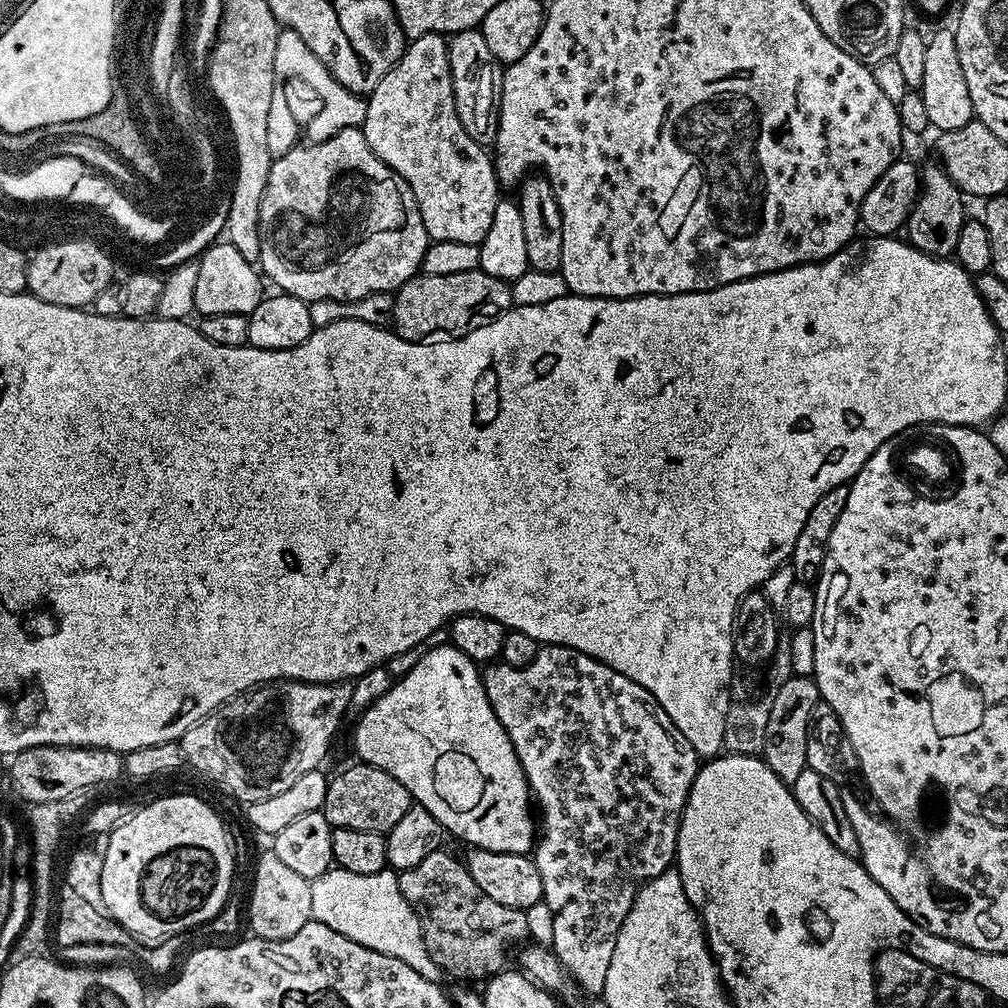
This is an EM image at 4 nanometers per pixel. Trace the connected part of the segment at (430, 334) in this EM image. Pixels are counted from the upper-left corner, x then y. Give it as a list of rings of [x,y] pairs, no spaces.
[[[479,268],[462,274],[426,276],[417,274],[397,288],[392,301],[391,327],[396,335],[415,344],[434,340],[451,340],[464,336],[478,326],[488,324],[513,307],[512,285]]]

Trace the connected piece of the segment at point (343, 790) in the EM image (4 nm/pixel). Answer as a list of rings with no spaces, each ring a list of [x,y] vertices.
[[[352,762],[345,772],[340,772],[329,779],[326,790],[326,802],[322,809],[326,822],[333,828],[349,828],[350,830],[370,830],[387,833],[412,808],[414,801],[410,790],[394,778],[394,774],[386,774],[378,766],[370,766],[363,762]]]

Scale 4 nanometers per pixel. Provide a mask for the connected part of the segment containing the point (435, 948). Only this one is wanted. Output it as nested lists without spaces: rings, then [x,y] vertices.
[[[447,850],[430,854],[430,858],[425,858],[423,862],[418,862],[418,866],[399,873],[399,877],[400,892],[420,919],[424,945],[427,946],[436,965],[447,975],[449,972],[460,980],[484,982],[488,977],[505,971],[507,964],[504,963],[508,960],[508,951],[512,947],[515,949],[521,943],[519,940],[528,932],[529,913],[525,909],[502,906],[502,902],[494,902],[494,898],[487,896],[479,888],[478,882],[470,878],[467,863],[463,859],[455,860]]]

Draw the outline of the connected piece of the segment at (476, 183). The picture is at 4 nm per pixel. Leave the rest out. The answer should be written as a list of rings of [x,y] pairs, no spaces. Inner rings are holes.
[[[435,32],[434,34],[422,34],[422,38],[411,41],[405,47],[402,58],[398,58],[395,66],[388,71],[386,78],[382,78],[382,82],[378,82],[378,86],[374,86],[374,90],[367,93],[366,103],[368,109],[362,125],[366,142],[370,142],[370,150],[374,150],[374,154],[378,154],[378,158],[382,158],[382,162],[386,162],[386,166],[393,168],[402,178],[406,178],[412,191],[411,199],[414,201],[414,207],[422,214],[422,222],[426,226],[429,237],[433,241],[445,240],[446,242],[470,242],[471,244],[479,244],[481,240],[484,240],[486,230],[490,230],[490,222],[494,222],[494,206],[498,199],[498,193],[496,193],[498,181],[493,157],[489,153],[487,156],[484,153],[487,151],[481,144],[474,142],[474,138],[470,138],[470,134],[466,134],[466,130],[462,130],[462,122],[458,122],[458,110],[454,106],[454,86],[450,78],[448,40]]]

